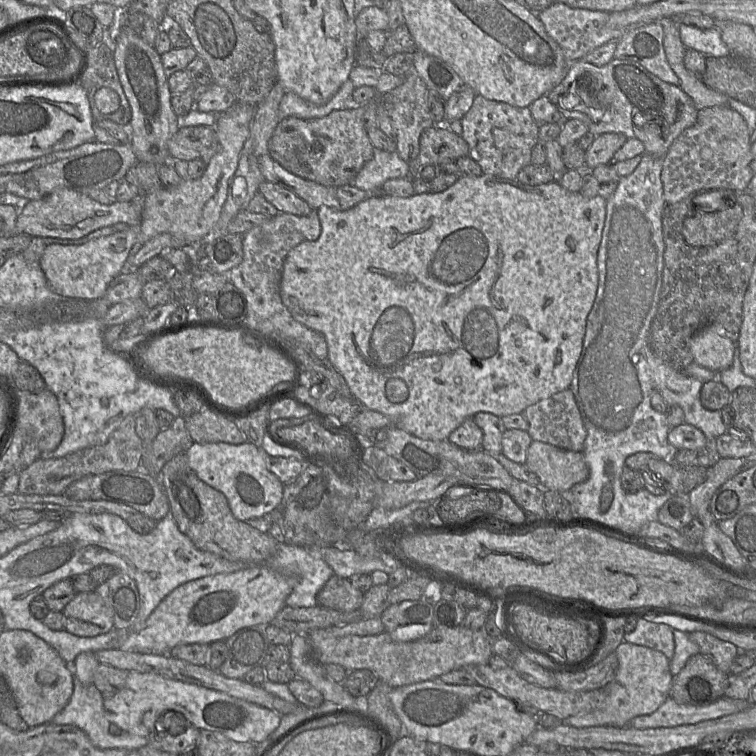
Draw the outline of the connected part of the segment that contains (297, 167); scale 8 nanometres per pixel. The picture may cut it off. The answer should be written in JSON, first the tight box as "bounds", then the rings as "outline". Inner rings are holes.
{"bounds":[268,104,373,187],"outline":[[[350,104],[325,117],[279,121],[269,142],[268,154],[287,171],[327,187],[352,185],[352,181],[373,158],[372,145],[364,125],[365,105]]]}

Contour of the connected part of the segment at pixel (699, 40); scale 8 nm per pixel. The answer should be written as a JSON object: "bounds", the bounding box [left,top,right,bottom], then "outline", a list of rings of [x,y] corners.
{"bounds":[678,24,730,57],"outline":[[[683,24],[678,26],[681,41],[687,49],[696,50],[705,56],[725,57],[730,54],[716,28],[701,30]]]}

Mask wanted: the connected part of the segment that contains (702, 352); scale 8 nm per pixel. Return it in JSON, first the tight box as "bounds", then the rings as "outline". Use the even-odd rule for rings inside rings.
{"bounds":[690,325,736,373],"outline":[[[710,325],[696,331],[690,341],[693,361],[716,373],[732,365],[735,348],[736,343],[721,335],[716,326]]]}

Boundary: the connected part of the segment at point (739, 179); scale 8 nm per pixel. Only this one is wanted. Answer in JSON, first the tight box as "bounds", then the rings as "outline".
{"bounds":[661,105,754,211],"outline":[[[718,105],[698,110],[697,119],[693,126],[685,129],[670,145],[664,156],[661,172],[663,194],[666,203],[676,203],[693,198],[693,211],[710,206],[712,201],[722,200],[722,195],[733,195],[735,192],[748,191],[753,173],[751,162],[754,160],[751,152],[751,134],[744,118],[728,105]]]}

